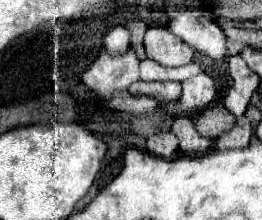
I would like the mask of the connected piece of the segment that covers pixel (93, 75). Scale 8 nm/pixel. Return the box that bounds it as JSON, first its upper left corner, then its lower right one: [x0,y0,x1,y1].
[82,48,138,100]

